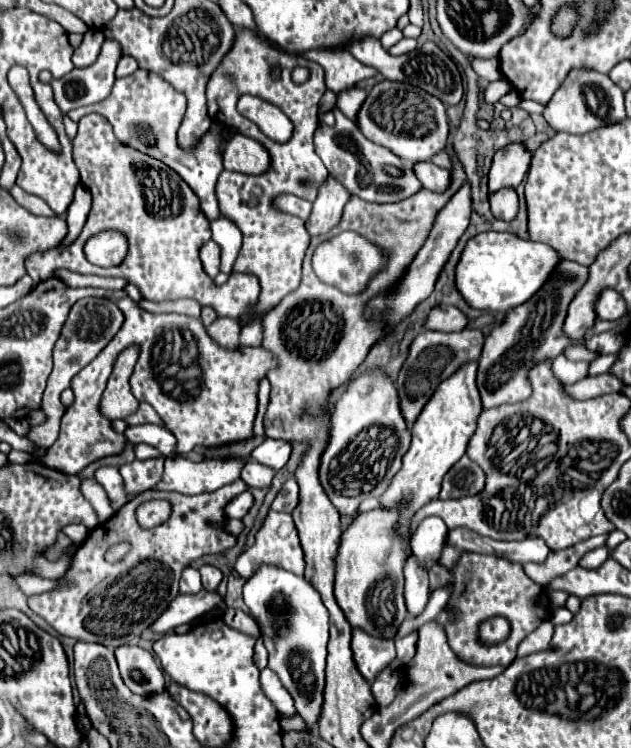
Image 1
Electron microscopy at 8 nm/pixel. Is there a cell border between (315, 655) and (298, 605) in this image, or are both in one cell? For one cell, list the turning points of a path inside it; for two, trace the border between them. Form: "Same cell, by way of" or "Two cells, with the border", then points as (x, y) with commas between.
Same cell, by way of (303, 630)

